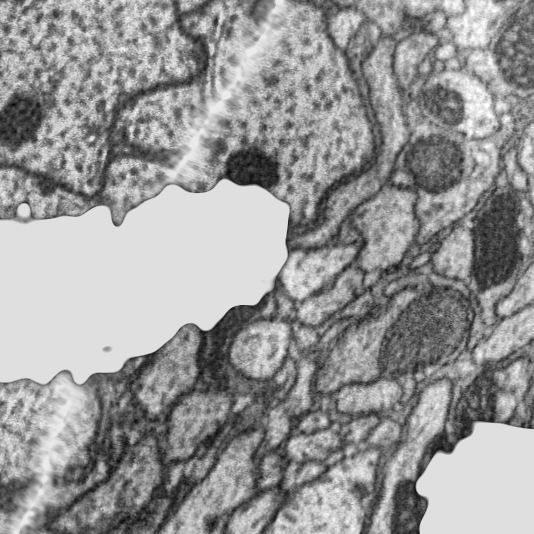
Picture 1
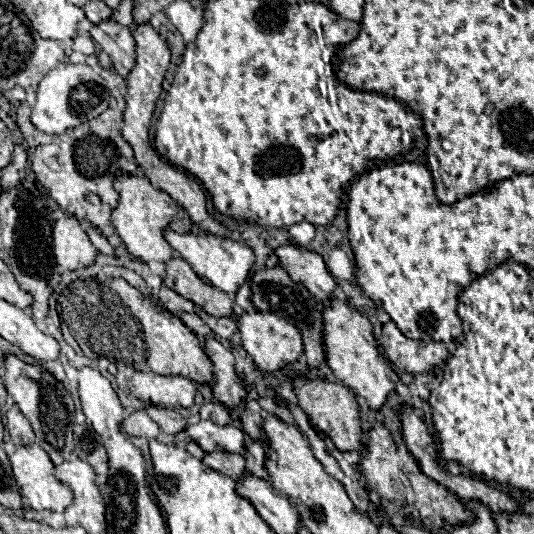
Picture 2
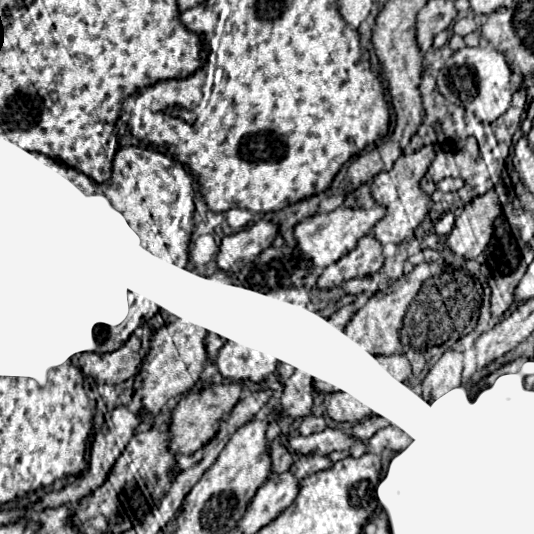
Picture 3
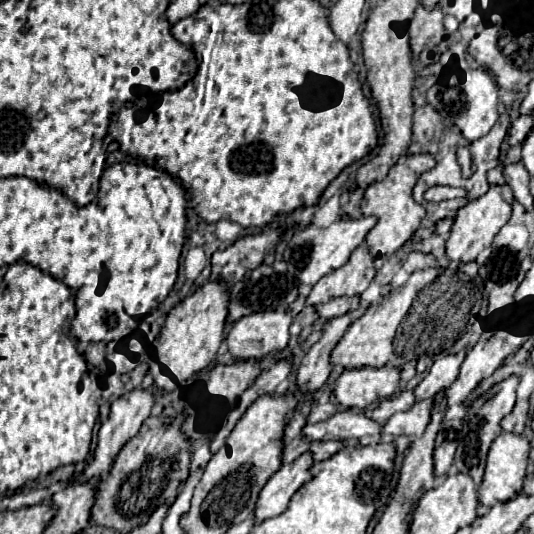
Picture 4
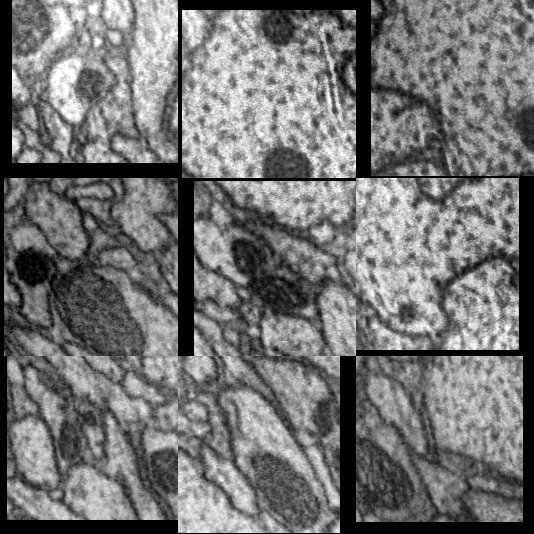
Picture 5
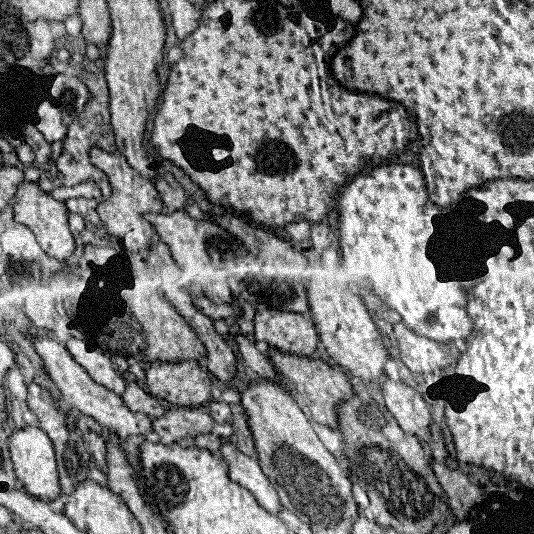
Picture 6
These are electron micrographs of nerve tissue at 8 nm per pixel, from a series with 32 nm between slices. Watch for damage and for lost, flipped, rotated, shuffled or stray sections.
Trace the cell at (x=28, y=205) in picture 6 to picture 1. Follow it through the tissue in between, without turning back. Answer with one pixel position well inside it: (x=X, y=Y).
(x=452, y=259)

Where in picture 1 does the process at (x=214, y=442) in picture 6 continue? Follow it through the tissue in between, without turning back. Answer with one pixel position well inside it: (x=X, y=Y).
(x=294, y=475)

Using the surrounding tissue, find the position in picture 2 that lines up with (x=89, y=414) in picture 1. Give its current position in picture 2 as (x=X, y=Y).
(x=439, y=408)

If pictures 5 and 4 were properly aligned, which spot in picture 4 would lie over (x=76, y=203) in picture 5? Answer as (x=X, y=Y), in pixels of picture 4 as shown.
(x=460, y=204)

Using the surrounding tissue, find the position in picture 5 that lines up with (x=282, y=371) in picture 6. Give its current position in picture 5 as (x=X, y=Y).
(x=256, y=370)

